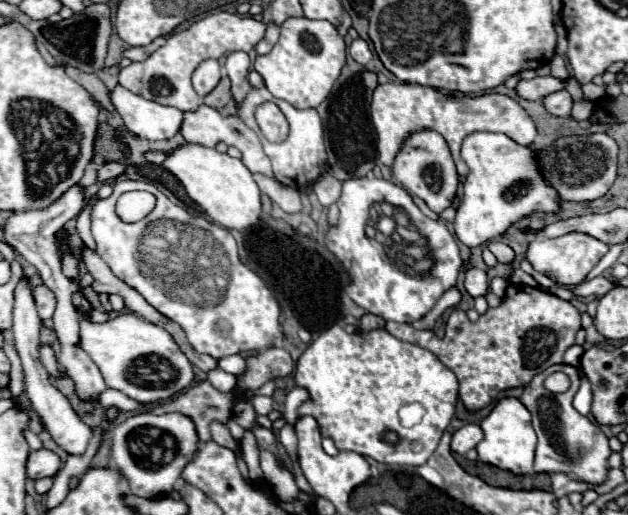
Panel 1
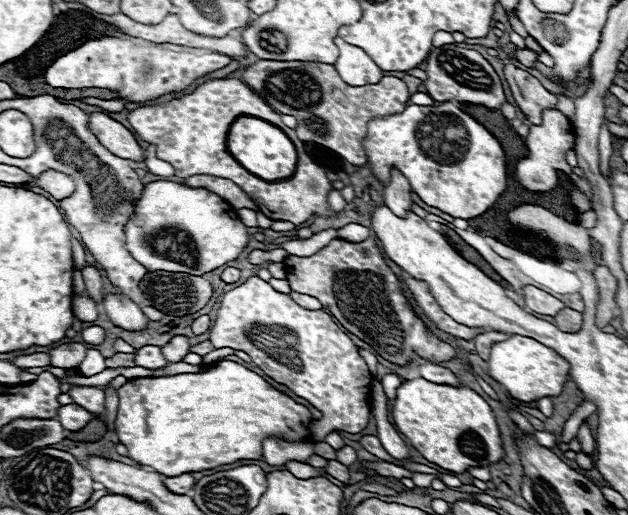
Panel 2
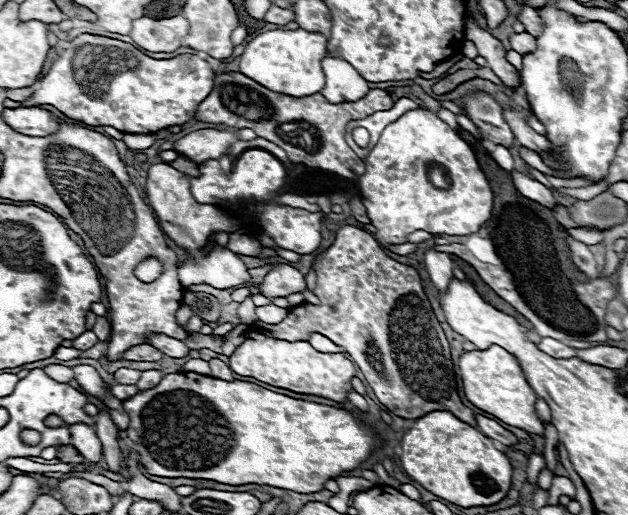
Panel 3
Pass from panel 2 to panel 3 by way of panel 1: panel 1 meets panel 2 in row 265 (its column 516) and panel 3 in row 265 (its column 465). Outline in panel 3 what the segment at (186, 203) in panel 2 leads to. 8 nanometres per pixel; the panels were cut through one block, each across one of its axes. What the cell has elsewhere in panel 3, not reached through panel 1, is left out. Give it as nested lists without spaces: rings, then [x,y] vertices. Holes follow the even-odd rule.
[[[212,248],[208,256],[200,260],[188,260],[184,266],[178,266],[180,284],[186,288],[190,284],[210,284],[214,288],[238,288],[238,286],[256,286],[240,260],[238,254],[232,254],[226,248]],[[144,260],[138,268],[136,268],[136,276],[142,280],[142,282],[152,282],[160,276],[162,272],[162,266],[156,262],[156,260]]]

